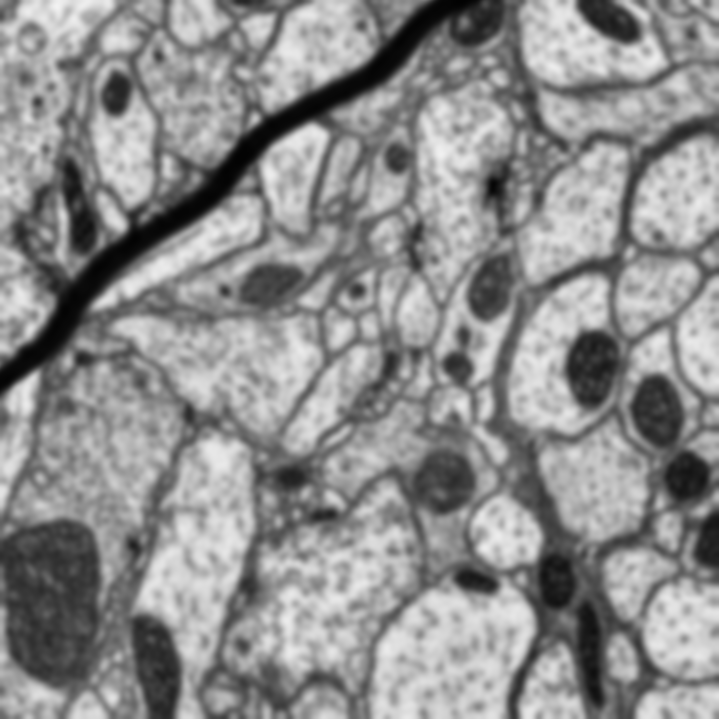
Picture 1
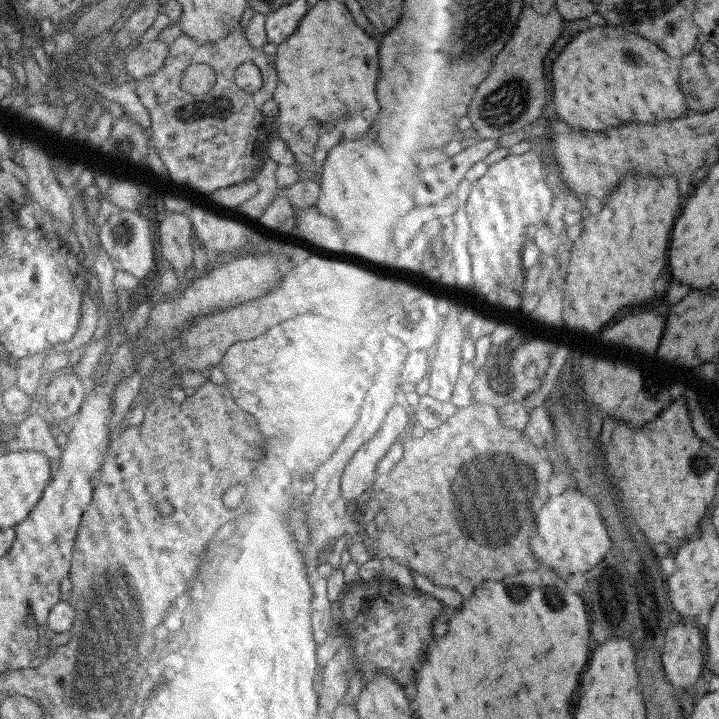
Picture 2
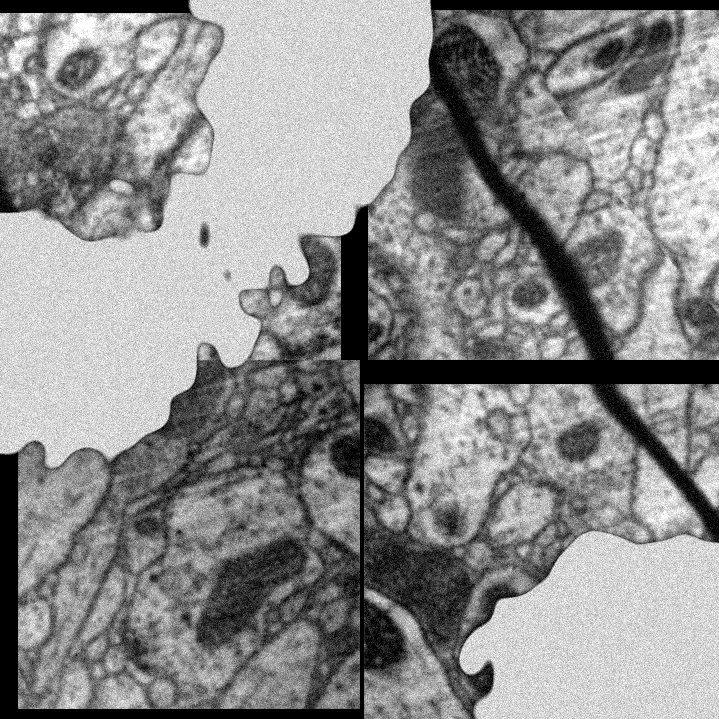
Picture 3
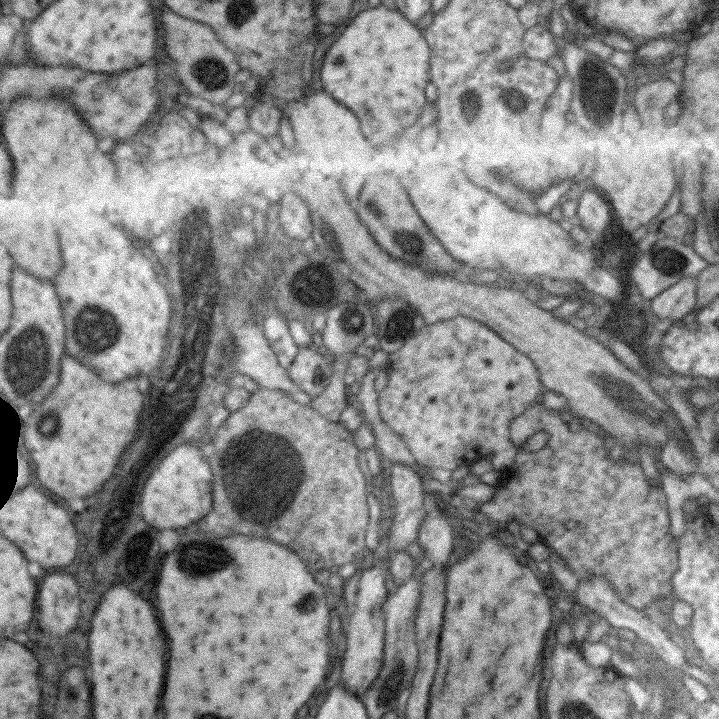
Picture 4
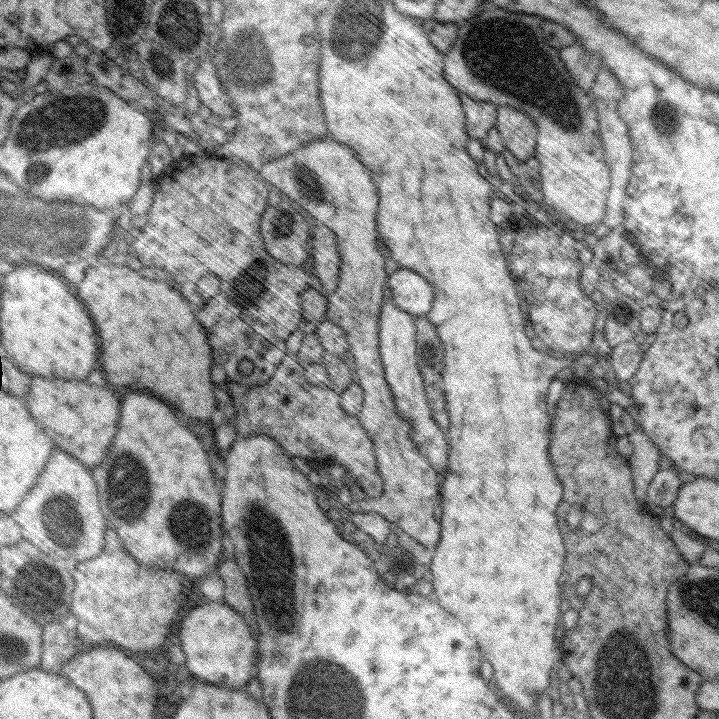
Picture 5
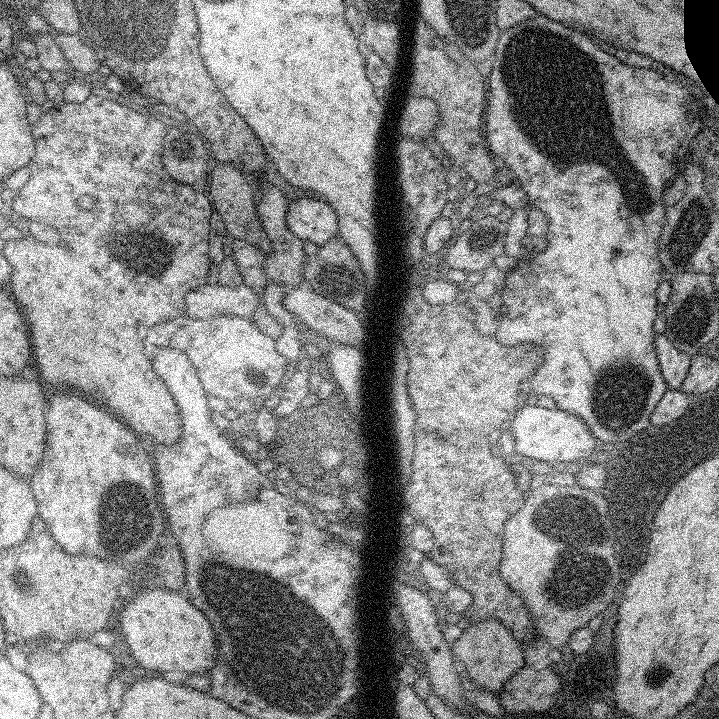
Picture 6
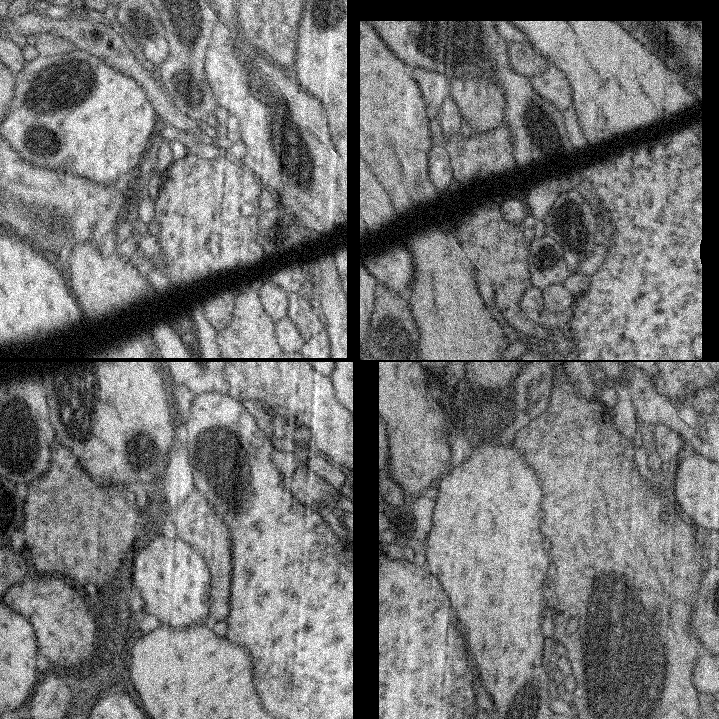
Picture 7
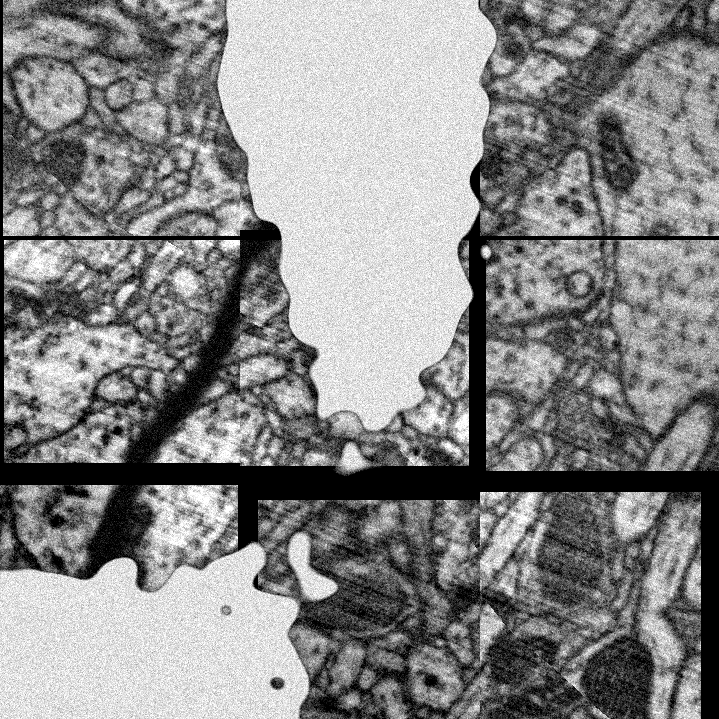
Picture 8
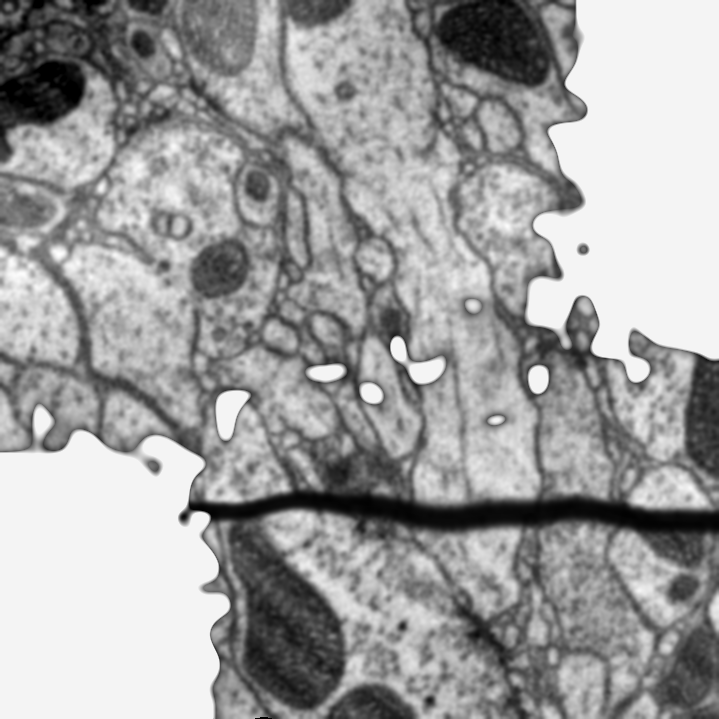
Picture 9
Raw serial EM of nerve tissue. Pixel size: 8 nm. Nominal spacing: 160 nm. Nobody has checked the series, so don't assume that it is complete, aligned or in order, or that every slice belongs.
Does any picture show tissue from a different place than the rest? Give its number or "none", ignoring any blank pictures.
8

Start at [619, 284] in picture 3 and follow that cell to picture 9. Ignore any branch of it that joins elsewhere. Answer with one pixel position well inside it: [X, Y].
[512, 217]

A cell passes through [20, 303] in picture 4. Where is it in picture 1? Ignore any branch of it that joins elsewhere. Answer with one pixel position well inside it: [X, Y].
[656, 411]

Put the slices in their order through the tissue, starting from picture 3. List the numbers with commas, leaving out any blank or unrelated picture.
3, 6, 9, 5, 7, 1, 2, 4

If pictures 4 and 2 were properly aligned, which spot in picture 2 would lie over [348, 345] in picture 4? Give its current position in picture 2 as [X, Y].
[411, 354]

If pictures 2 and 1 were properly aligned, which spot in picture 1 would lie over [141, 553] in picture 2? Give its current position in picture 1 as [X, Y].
[75, 525]

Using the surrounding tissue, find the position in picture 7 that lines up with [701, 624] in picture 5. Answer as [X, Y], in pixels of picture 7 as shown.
[690, 609]

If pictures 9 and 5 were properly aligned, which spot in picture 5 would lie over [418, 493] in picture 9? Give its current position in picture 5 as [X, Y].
[444, 498]

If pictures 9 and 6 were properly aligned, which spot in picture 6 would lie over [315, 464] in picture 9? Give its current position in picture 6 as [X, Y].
[277, 428]

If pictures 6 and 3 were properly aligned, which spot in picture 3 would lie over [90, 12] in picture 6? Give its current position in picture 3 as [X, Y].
[211, 387]

